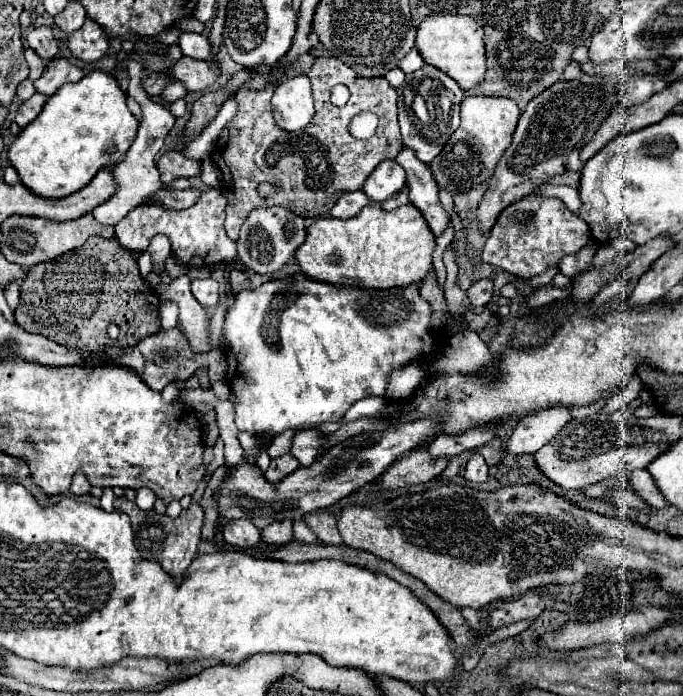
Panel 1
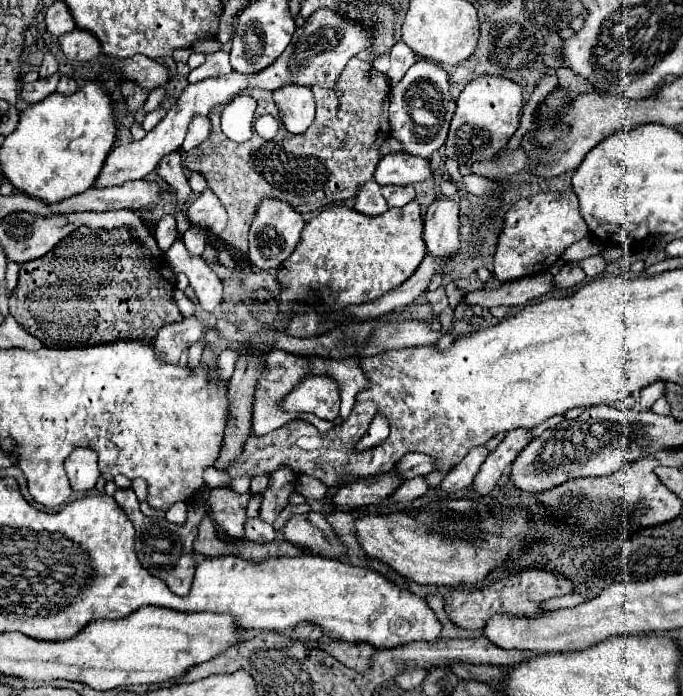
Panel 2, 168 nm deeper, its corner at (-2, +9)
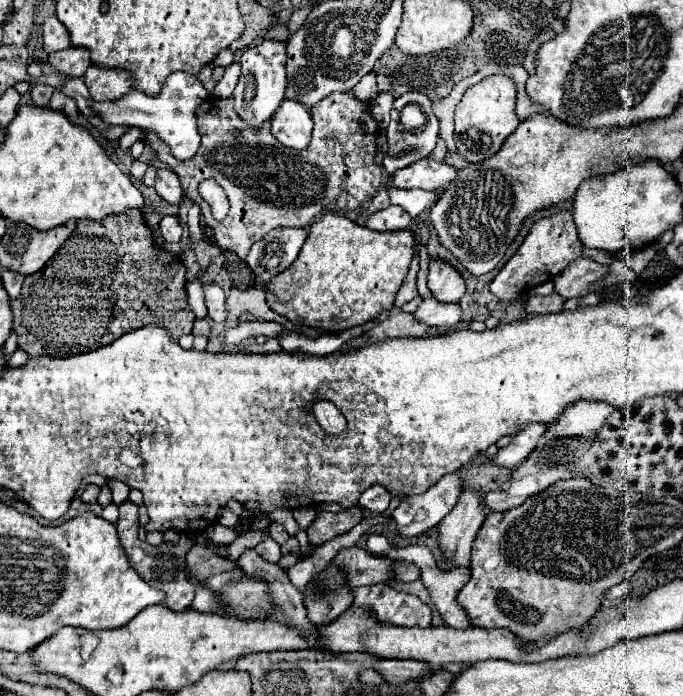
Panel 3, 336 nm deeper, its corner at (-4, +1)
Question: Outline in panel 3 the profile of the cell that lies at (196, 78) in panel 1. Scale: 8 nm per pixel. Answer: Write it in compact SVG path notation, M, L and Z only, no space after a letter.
M90 66L82 80L88 86L92 100L96 100L96 102L114 100L114 98L122 98L126 92L132 90L132 76L128 76L128 74L130 72Z

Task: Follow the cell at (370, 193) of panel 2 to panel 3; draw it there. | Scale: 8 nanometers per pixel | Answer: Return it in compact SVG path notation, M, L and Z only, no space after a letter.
M390 206L386 210L374 212L366 220L366 228L378 232L394 232L394 230L410 230L412 216L402 206Z

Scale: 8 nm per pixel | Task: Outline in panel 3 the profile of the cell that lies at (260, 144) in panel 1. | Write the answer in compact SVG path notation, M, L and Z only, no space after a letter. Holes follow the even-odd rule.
M336 92L328 98L324 98L316 106L314 132L312 132L310 146L306 150L290 150L290 148L282 146L270 134L270 124L264 124L258 130L246 130L246 126L244 126L244 130L242 130L242 120L236 116L236 112L232 108L232 98L208 96L196 108L196 118L198 118L198 132L200 132L202 142L200 142L198 152L188 160L176 160L170 152L170 146L162 138L158 138L158 134L152 130L142 130L142 142L150 144L150 150L156 154L156 158L166 162L178 174L182 188L184 188L184 196L190 202L200 204L206 224L214 230L216 244L222 250L236 252L240 258L246 258L252 244L258 242L272 228L280 228L280 226L306 228L312 224L314 218L320 218L326 212L352 210L352 208L366 204L380 190L382 168L374 164L378 122L370 116L370 104L358 102L356 98L352 98L350 92ZM206 178L214 178L226 192L230 210L224 220L216 220L212 216L206 200L202 200L198 194L198 184L200 184L200 180L206 180Z

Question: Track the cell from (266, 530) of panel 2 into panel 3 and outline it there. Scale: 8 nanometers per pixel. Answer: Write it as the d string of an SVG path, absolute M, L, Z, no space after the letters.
M266 536L254 550L256 550L266 562L272 562L272 564L278 564L278 560L282 558L282 552L280 552L278 542L272 540L270 536Z

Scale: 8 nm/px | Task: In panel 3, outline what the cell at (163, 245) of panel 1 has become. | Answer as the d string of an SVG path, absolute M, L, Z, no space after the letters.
M164 216L160 222L160 234L166 242L180 242L182 238L182 224L176 216Z

